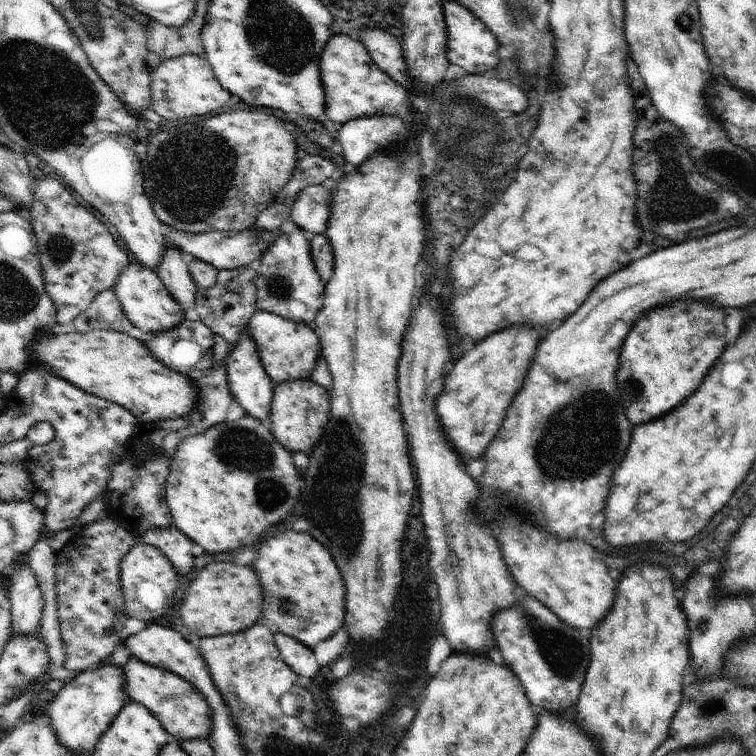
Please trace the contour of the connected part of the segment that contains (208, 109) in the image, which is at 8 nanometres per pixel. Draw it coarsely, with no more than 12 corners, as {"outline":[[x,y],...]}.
{"outline":[[186,54],[151,72],[151,110],[198,120],[231,95],[206,58]]}

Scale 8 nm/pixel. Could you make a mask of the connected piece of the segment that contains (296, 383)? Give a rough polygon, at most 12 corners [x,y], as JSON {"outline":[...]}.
{"outline":[[311,378],[275,386],[272,435],[308,456],[325,434],[328,390]]}

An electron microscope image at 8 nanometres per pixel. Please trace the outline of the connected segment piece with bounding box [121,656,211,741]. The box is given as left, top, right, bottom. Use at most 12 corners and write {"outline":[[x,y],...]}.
{"outline":[[130,656],[125,694],[179,741],[207,740],[211,715],[192,684]]}

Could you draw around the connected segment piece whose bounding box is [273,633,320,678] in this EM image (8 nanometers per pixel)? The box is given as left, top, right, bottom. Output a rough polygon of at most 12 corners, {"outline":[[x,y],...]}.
{"outline":[[283,633],[273,636],[281,658],[298,676],[314,678],[312,649]]}

